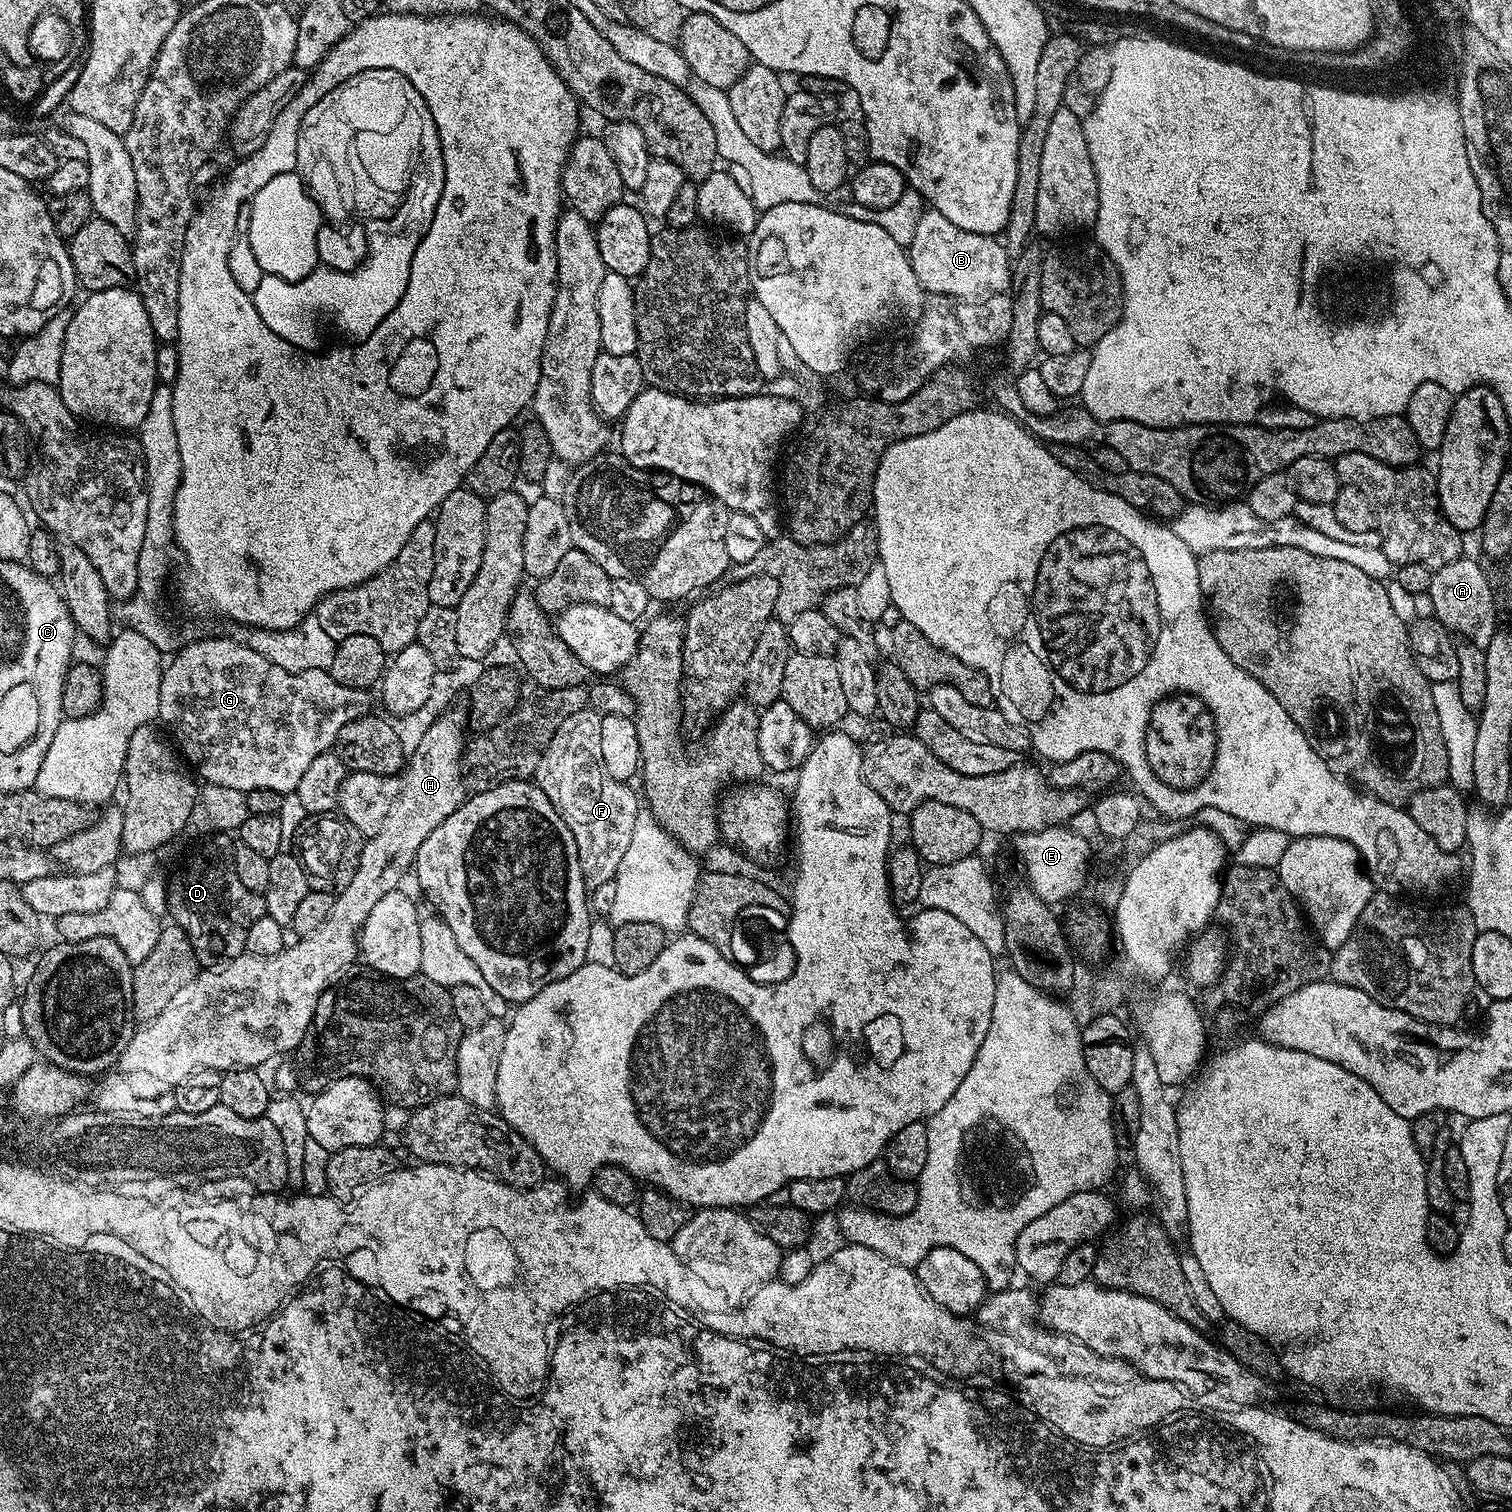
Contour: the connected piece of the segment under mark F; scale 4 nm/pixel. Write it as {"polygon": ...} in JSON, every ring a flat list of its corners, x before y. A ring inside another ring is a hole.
{"polygon":[[585,710,571,714,562,722,562,726,554,731,554,736,545,748,538,762,534,775,536,787,541,788,550,798,554,810,570,826,570,834,574,834,574,842,578,846,578,862,584,871,584,884,589,890,602,886,602,882,616,879,616,871,622,863,626,850,630,847,630,838,634,831,636,815,642,811,641,801,628,789,627,783,610,780,604,773,602,762,602,722,599,712]]}

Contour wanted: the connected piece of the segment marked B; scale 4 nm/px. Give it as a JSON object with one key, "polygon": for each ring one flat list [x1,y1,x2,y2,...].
{"polygon":[[925,210,922,213,906,251,925,293,968,298,964,296,996,296,999,292,1007,293,1011,289,1013,261,1007,247,997,237,974,234,970,230,962,230,962,226,954,226,954,222,950,222,950,218,946,218,941,212]]}

